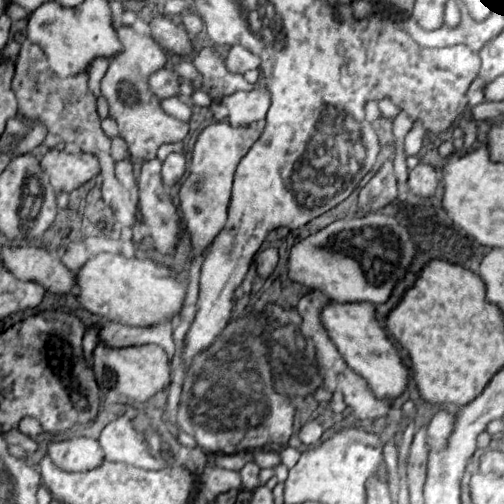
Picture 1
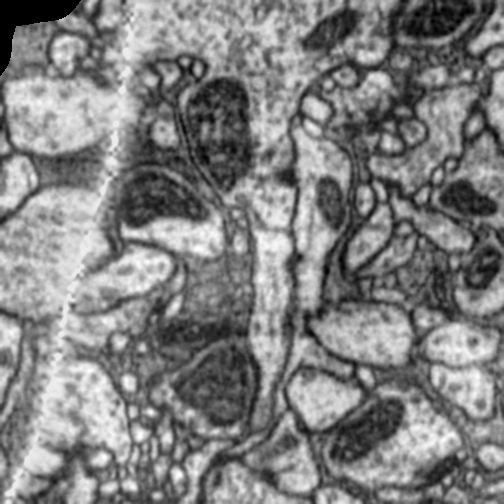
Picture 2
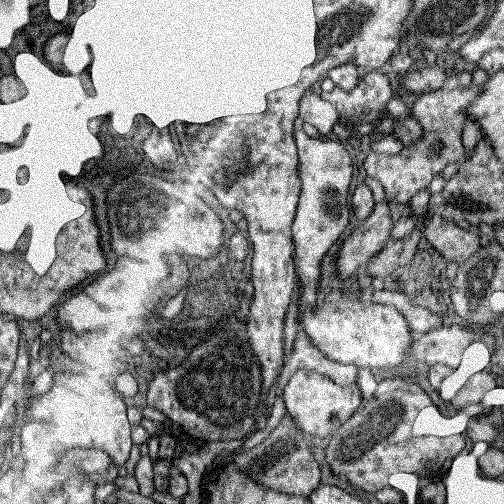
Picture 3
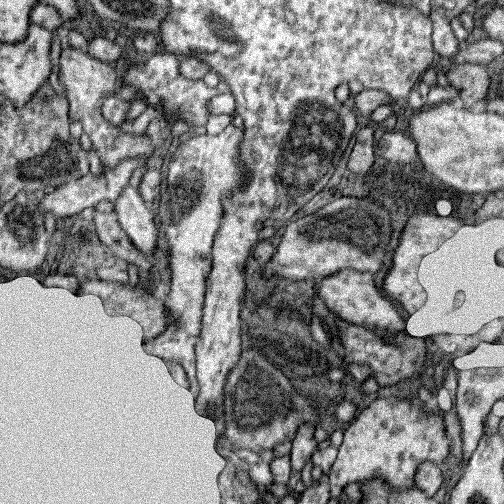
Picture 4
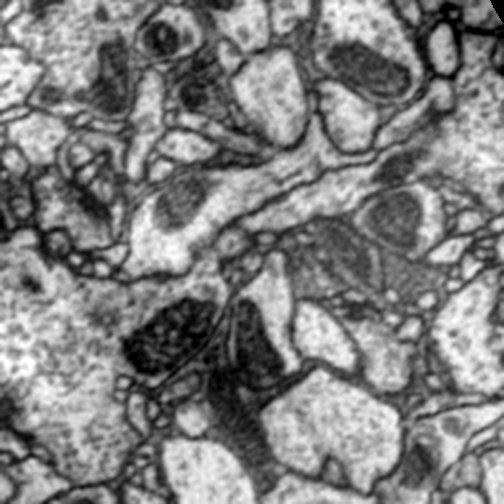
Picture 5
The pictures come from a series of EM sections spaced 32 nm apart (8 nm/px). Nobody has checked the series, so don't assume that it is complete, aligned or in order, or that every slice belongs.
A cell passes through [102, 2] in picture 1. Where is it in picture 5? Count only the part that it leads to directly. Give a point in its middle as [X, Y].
[11, 74]

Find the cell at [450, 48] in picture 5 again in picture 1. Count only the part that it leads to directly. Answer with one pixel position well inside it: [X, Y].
[84, 454]

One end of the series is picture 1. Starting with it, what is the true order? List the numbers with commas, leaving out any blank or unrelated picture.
1, 3, 2, 4, 5

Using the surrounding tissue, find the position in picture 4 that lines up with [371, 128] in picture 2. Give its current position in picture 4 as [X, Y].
[160, 114]

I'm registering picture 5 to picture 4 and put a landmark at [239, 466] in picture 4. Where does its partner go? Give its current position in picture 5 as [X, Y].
[455, 183]

